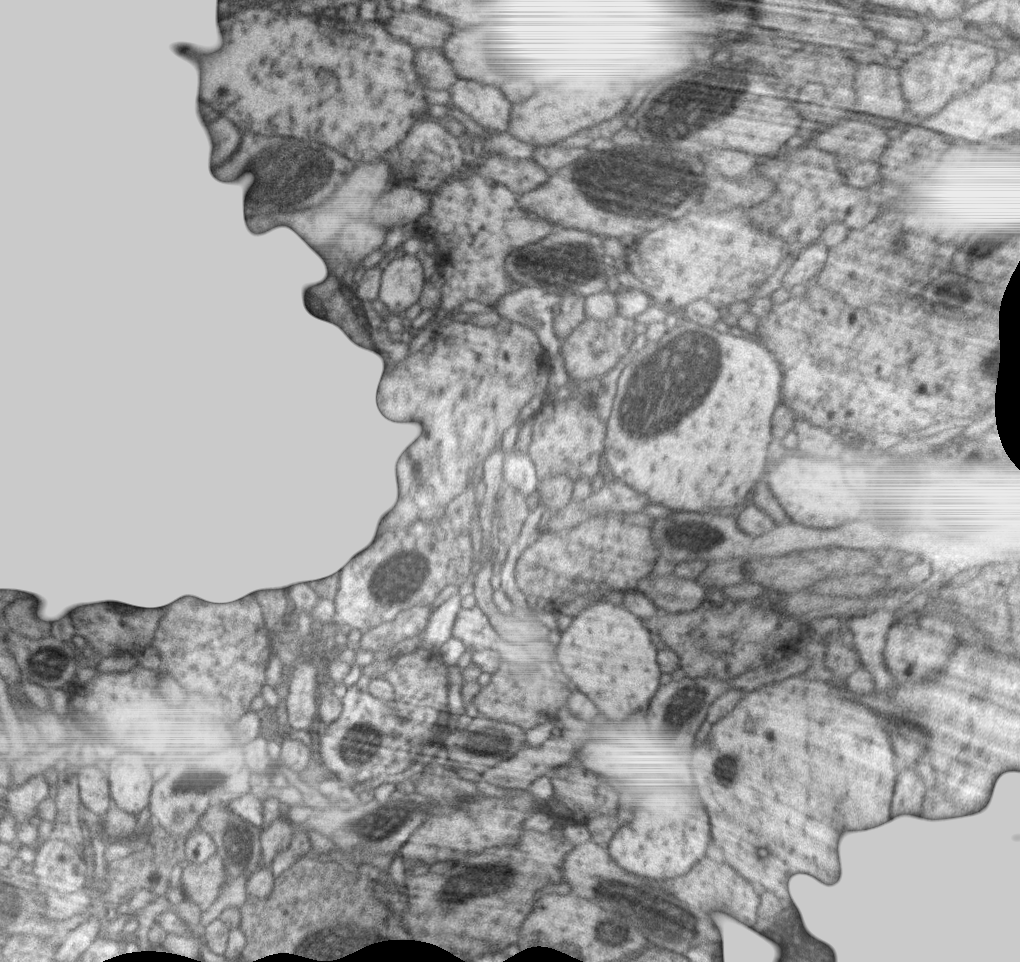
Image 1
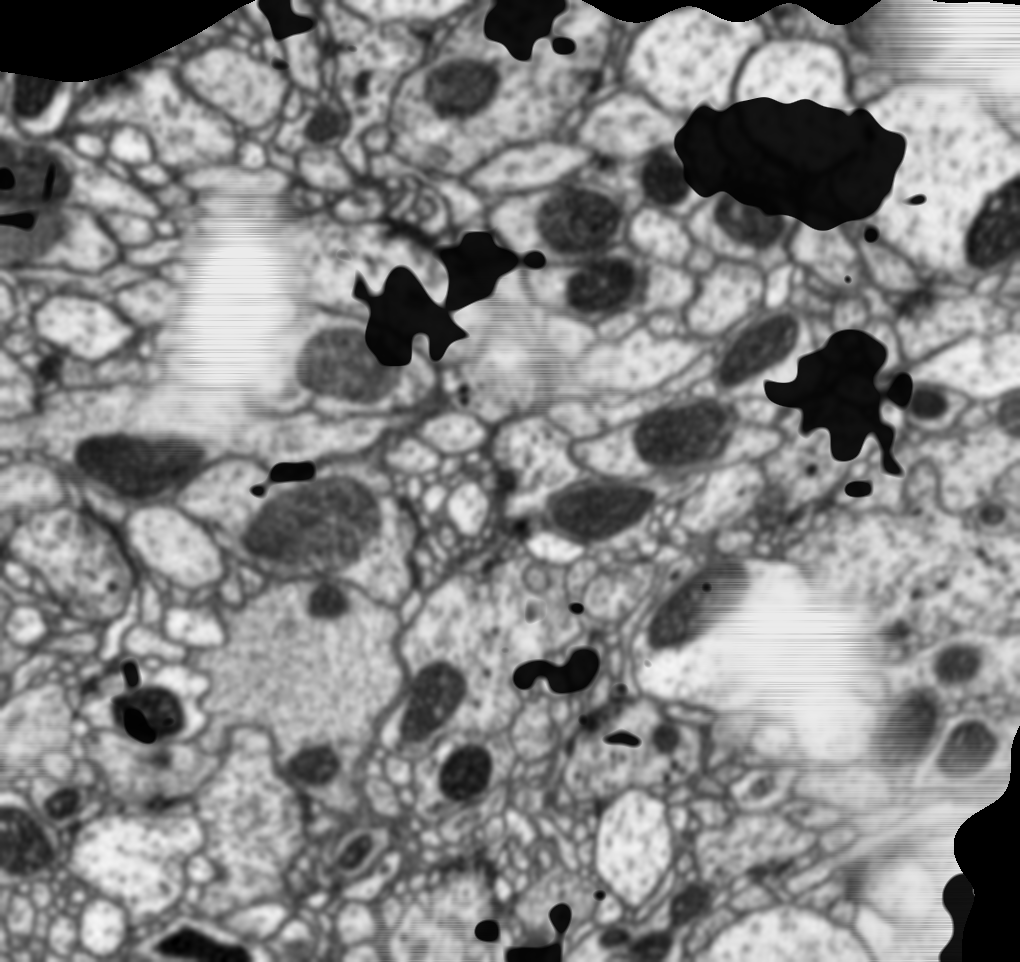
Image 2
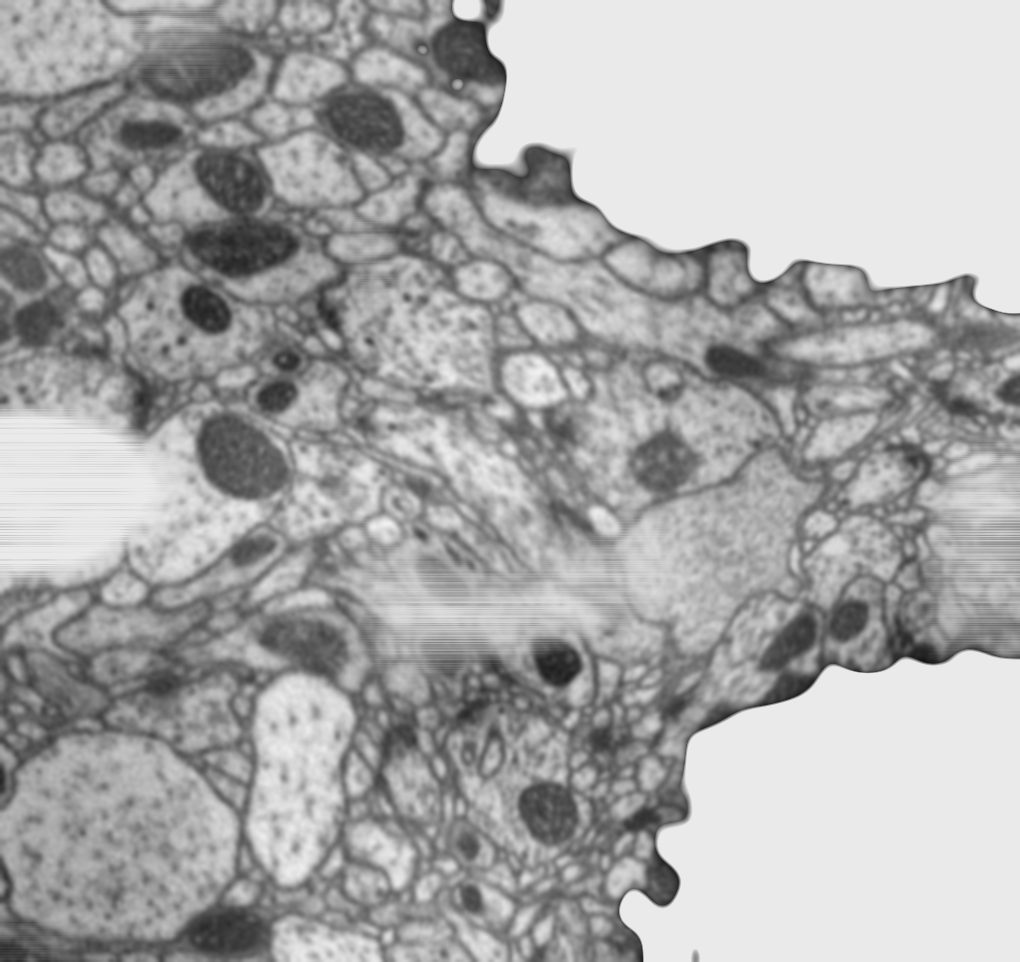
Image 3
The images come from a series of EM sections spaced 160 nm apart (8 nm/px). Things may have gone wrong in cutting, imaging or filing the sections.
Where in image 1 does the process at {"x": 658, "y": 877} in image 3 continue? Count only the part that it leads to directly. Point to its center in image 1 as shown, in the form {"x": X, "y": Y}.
{"x": 238, "y": 843}

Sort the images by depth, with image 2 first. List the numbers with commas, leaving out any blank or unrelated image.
2, 1, 3

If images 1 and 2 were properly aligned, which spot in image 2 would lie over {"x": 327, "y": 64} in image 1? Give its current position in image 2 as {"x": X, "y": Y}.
{"x": 407, "y": 260}

